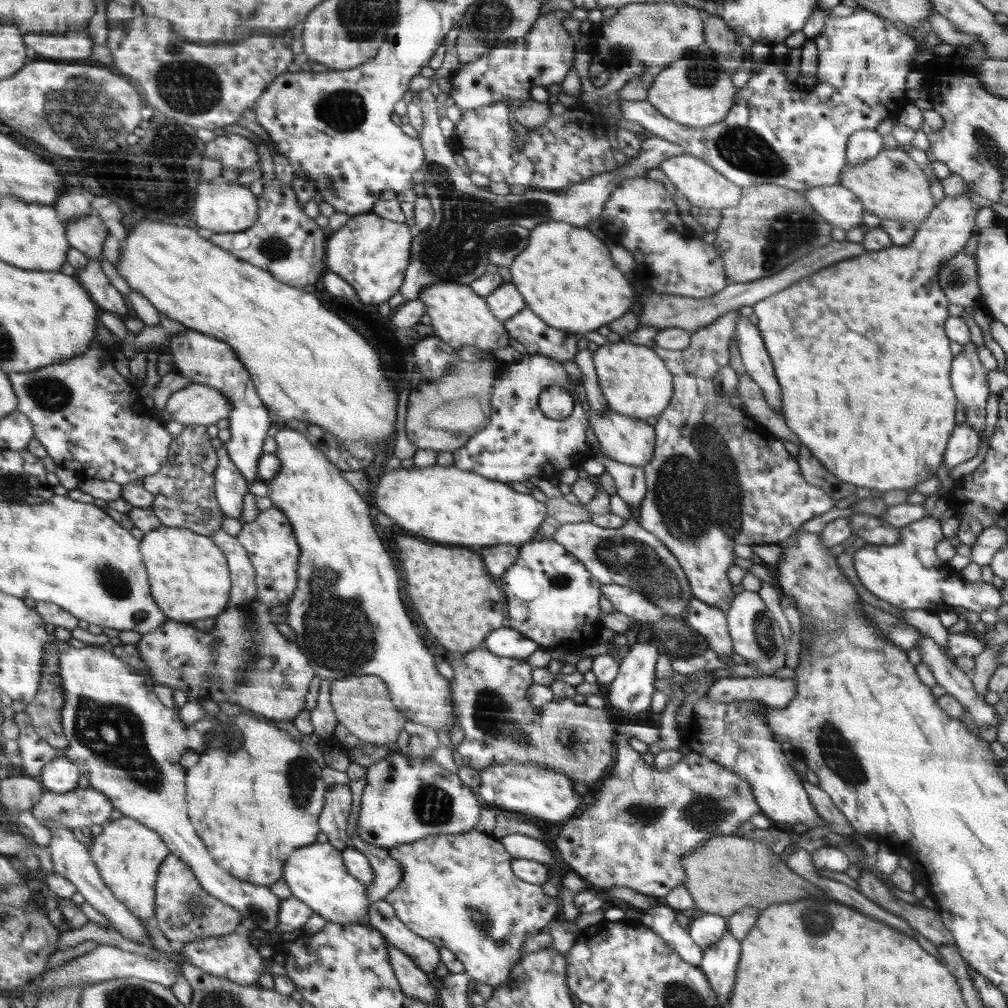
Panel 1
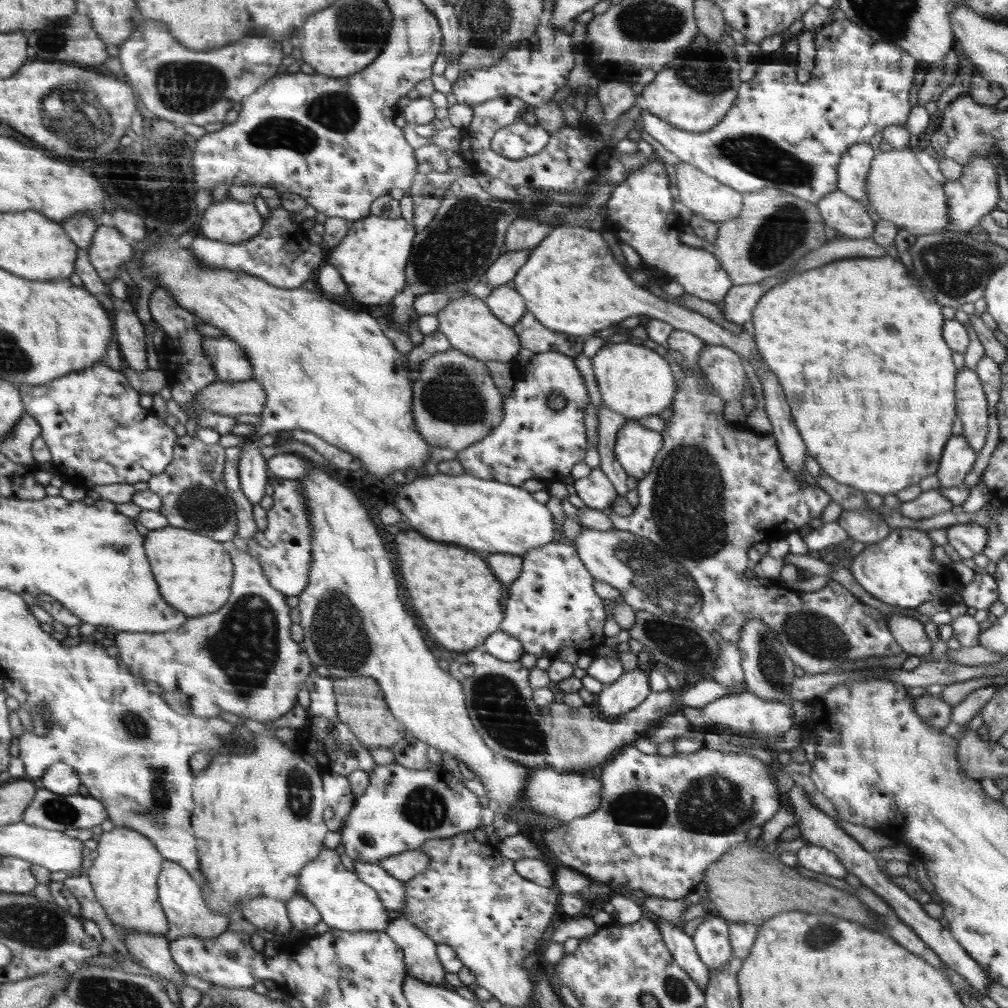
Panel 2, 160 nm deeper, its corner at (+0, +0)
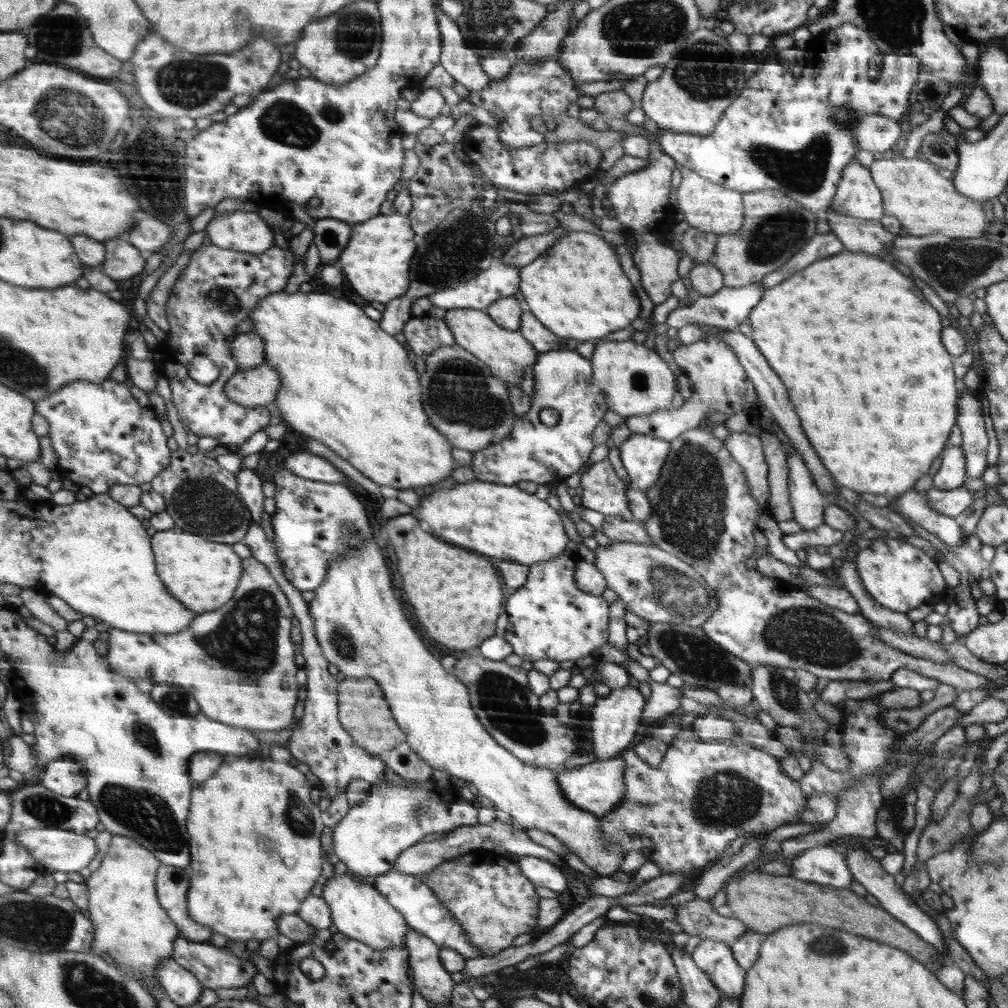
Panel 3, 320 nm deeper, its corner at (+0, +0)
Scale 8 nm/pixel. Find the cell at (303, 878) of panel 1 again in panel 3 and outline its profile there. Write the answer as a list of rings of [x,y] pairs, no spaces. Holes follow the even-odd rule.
[[[346,873],[335,874],[323,883],[324,891],[320,898],[324,899],[331,910],[333,923],[346,936],[360,940],[372,948],[402,948],[405,946],[408,926],[402,913],[393,907],[373,885]]]

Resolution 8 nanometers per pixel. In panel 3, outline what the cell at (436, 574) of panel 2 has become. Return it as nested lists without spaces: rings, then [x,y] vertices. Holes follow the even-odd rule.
[[[410,513],[386,520],[382,528],[394,544],[398,572],[408,600],[432,638],[462,652],[496,634],[496,618],[502,612],[504,594],[498,572],[484,556],[470,554],[460,546],[430,536],[418,528],[416,518]]]

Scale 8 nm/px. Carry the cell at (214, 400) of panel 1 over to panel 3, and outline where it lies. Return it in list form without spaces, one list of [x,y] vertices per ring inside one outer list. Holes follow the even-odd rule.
[[[262,363],[250,370],[239,370],[226,384],[226,394],[245,407],[264,407],[275,402],[281,387],[281,374],[268,363]]]

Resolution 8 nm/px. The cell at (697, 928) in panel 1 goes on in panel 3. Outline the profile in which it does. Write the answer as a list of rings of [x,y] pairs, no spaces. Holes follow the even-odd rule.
[[[702,940],[691,954],[692,960],[703,970],[721,993],[721,996],[741,998],[747,970],[737,963],[733,949],[723,942]]]

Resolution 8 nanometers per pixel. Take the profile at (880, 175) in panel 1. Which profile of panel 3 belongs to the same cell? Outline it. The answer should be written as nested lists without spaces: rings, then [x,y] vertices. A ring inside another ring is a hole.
[[[899,155],[889,159],[877,156],[869,169],[873,181],[881,189],[885,215],[896,217],[909,235],[940,233],[954,238],[980,238],[990,225],[981,204],[960,196],[953,180],[942,178],[936,172],[936,166],[924,158],[907,159]]]

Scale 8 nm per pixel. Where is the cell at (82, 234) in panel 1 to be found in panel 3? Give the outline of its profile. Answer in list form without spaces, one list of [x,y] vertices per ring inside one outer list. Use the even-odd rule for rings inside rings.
[[[114,238],[108,240],[107,259],[102,266],[104,272],[116,280],[130,280],[135,276],[143,276],[148,260],[142,256],[140,249],[130,240]]]

